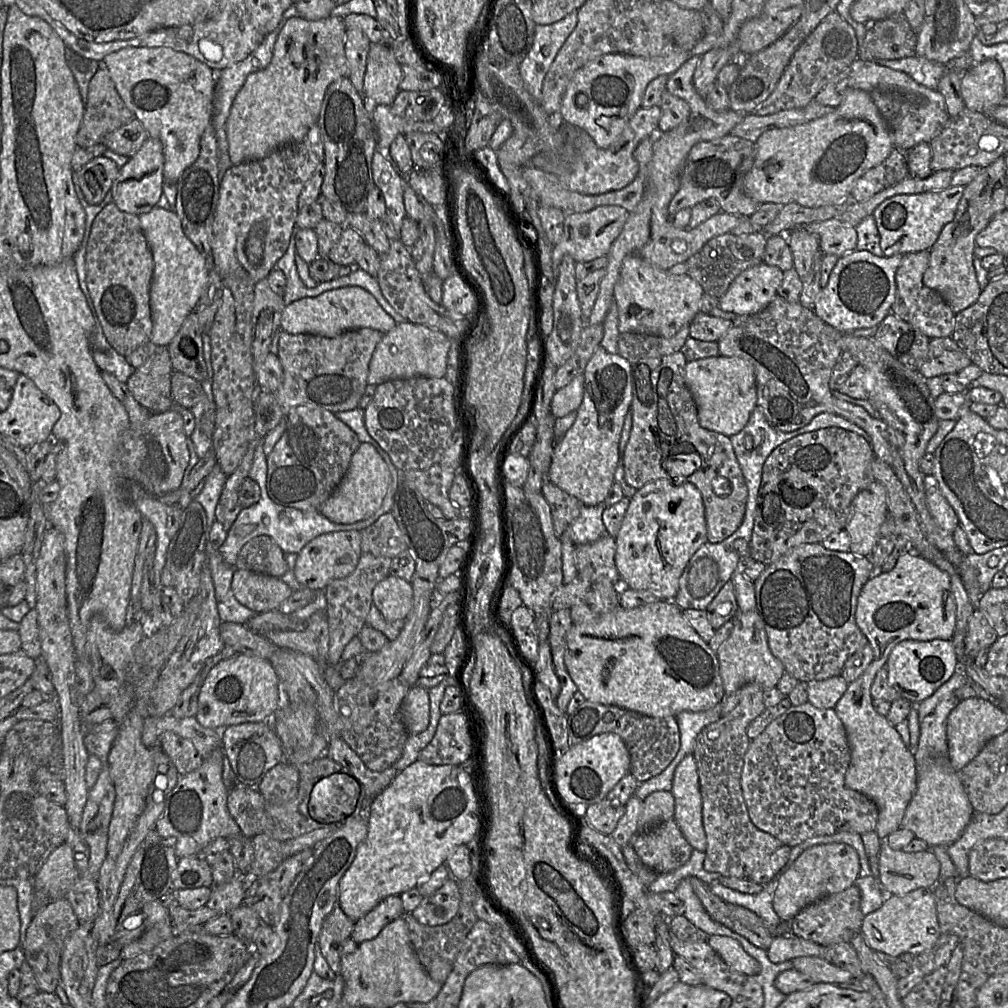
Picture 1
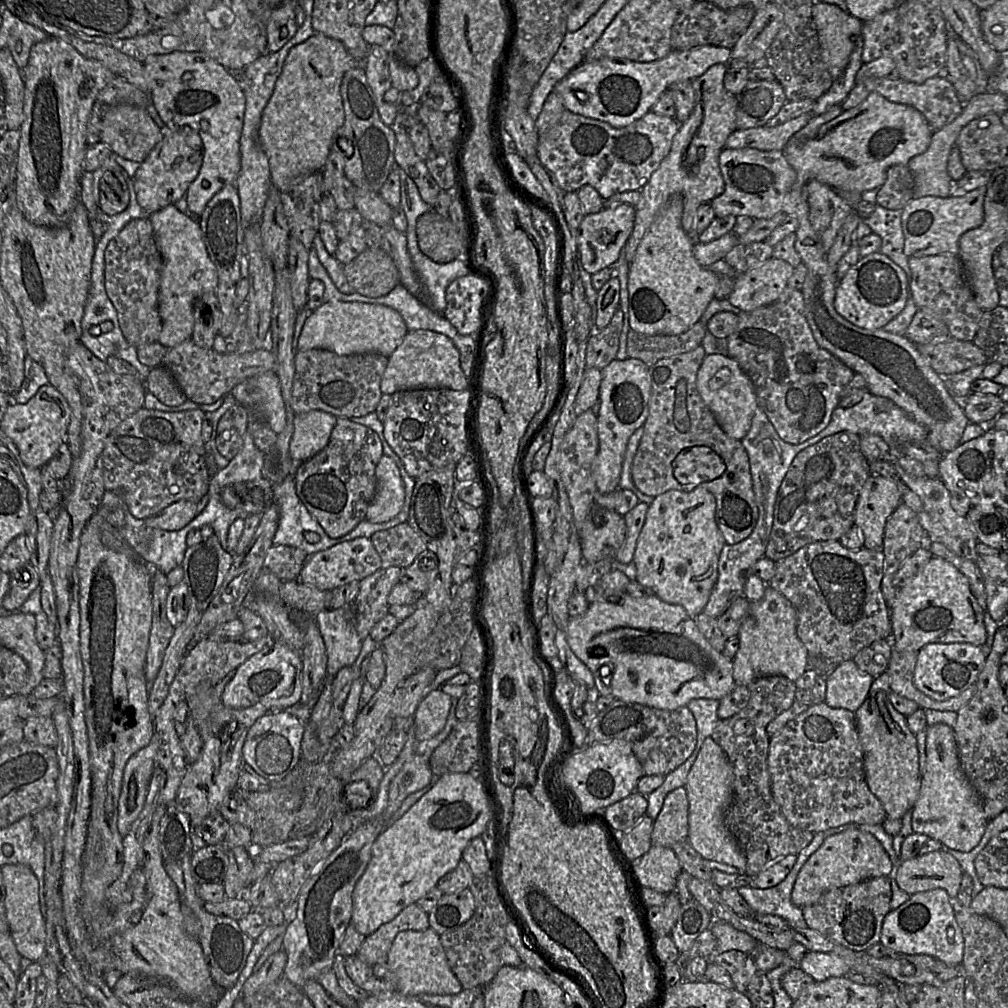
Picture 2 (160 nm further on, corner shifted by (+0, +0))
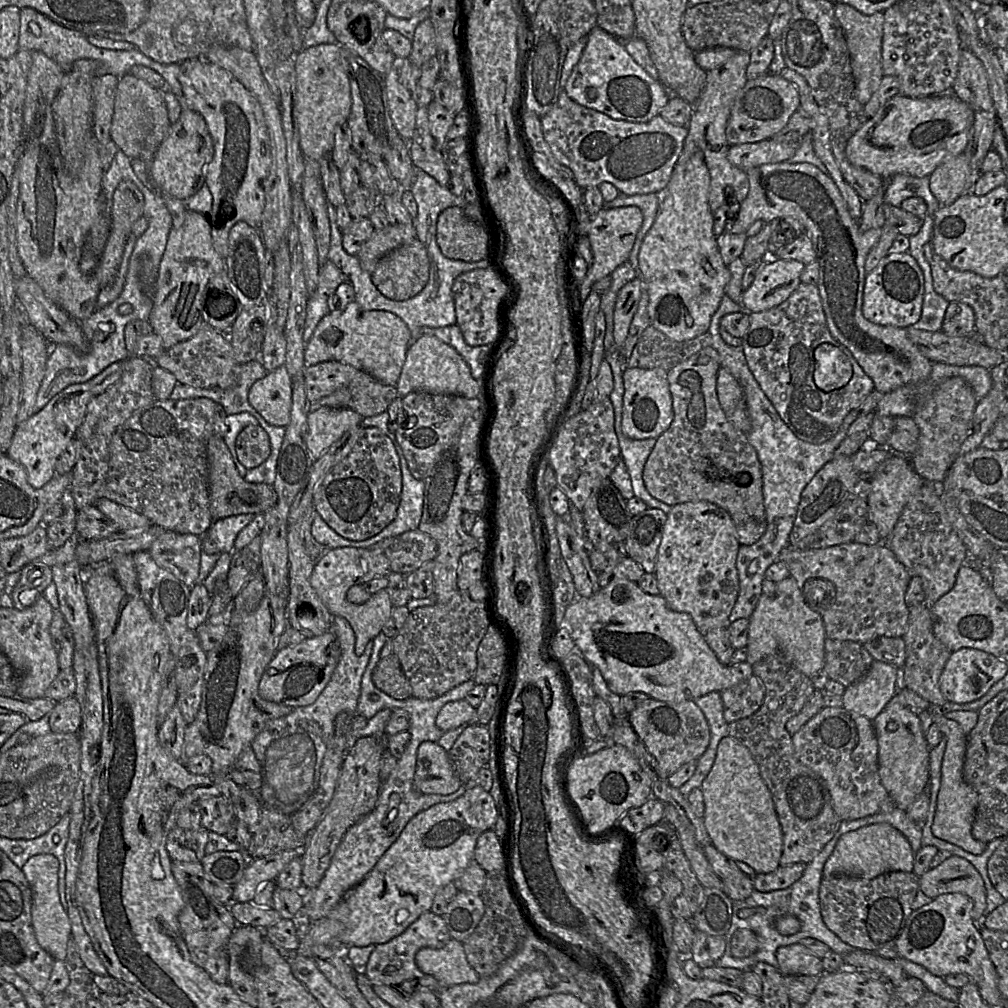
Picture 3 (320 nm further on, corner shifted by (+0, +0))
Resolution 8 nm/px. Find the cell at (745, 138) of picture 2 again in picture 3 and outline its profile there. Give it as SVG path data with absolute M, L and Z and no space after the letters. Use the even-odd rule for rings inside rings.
M773 139L760 142L732 145L728 147L730 163L743 171L764 164L780 163L790 159L799 148L801 140L791 143L778 143Z

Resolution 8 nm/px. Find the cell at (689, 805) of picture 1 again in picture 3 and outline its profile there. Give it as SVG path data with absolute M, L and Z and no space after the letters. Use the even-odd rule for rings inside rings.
M732 737L722 738L712 768L700 789L704 799L704 825L711 843L719 852L730 859L747 864L758 875L770 873L781 865L783 837L772 795L760 775L757 763L745 746Z

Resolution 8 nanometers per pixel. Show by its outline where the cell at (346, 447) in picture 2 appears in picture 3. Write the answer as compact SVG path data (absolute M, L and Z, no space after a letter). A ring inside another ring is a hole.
M363 427L350 453L316 487L313 506L339 535L363 541L380 533L395 519L401 492L401 466L393 442L380 429Z

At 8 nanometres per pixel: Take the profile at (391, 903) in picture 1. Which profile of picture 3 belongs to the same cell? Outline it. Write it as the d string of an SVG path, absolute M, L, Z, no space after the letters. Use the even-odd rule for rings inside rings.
M430 911L425 912L404 932L386 943L376 945L367 964L361 969L361 973L365 975L372 984L400 986L401 989L409 993L416 989L429 989L438 992L442 987L439 986L434 977L424 974L418 968L415 962L415 956L422 948L442 947L451 939L443 918Z

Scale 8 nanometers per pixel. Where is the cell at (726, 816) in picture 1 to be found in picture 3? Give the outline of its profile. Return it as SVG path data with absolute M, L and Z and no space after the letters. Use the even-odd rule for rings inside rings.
M774 656L755 663L753 676L764 684L763 703L751 716L729 723L728 736L750 751L772 795L783 837L780 864L808 864L835 836L841 823L833 810L826 782L798 760L792 735L786 730L786 723L800 712L815 688L810 677Z

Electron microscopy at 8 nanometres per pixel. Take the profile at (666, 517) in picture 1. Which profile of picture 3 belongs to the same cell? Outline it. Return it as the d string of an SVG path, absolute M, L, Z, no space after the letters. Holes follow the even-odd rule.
M708 501L676 504L667 514L653 572L659 595L666 600L670 609L688 613L702 635L713 628L727 628L739 594L736 559L741 545L733 520L726 510Z

